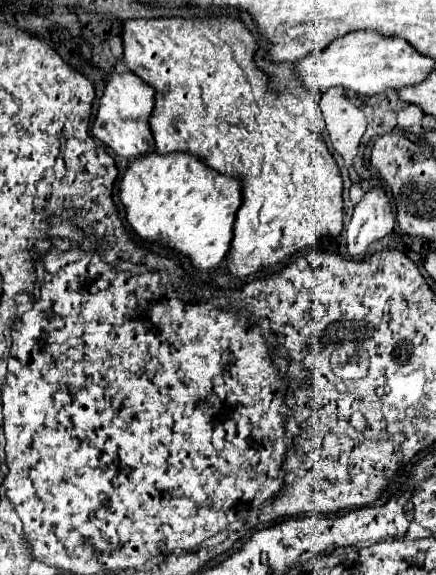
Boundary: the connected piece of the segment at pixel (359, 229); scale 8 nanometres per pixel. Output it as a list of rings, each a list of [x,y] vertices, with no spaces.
[[[369,190],[355,206],[353,218],[347,224],[347,248],[353,260],[361,260],[369,246],[393,232],[395,216],[385,190]]]

